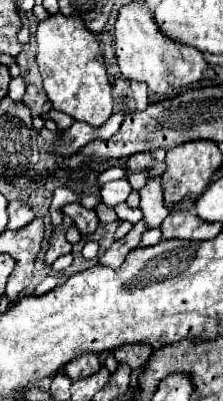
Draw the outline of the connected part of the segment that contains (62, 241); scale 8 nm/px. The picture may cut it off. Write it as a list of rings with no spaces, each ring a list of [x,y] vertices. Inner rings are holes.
[[[64,217],[64,223],[62,223],[62,227],[56,227],[54,229],[54,235],[52,235],[52,239],[50,239],[50,247],[48,247],[48,251],[46,251],[46,257],[44,257],[44,263],[46,265],[52,265],[60,255],[64,255],[64,253],[70,253],[70,249],[72,249],[72,245],[66,241],[66,229],[72,225],[72,219],[70,217]]]

